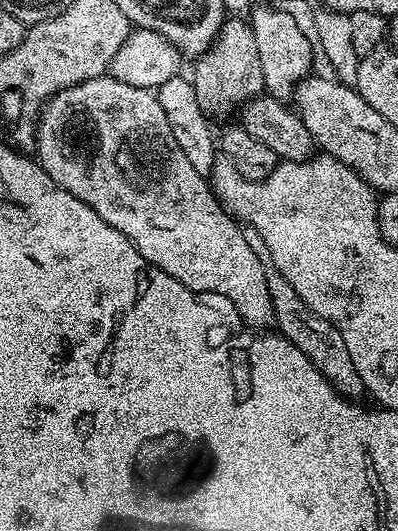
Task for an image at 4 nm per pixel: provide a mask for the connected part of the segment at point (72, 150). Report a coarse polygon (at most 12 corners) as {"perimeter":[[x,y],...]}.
{"perimeter":[[151,88],[53,95],[48,177],[150,266],[273,324],[267,264]]}

